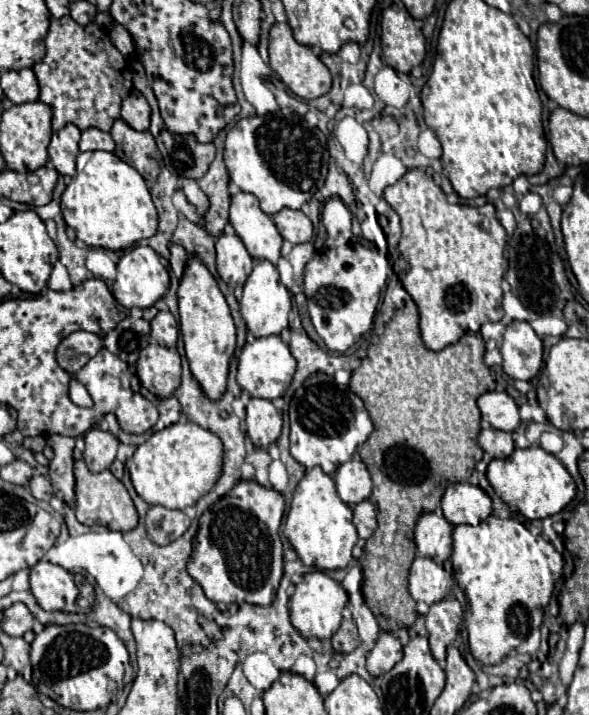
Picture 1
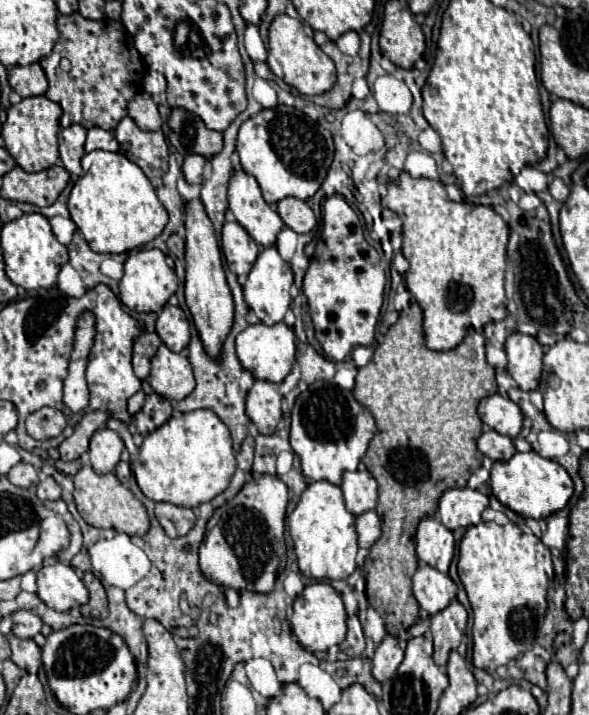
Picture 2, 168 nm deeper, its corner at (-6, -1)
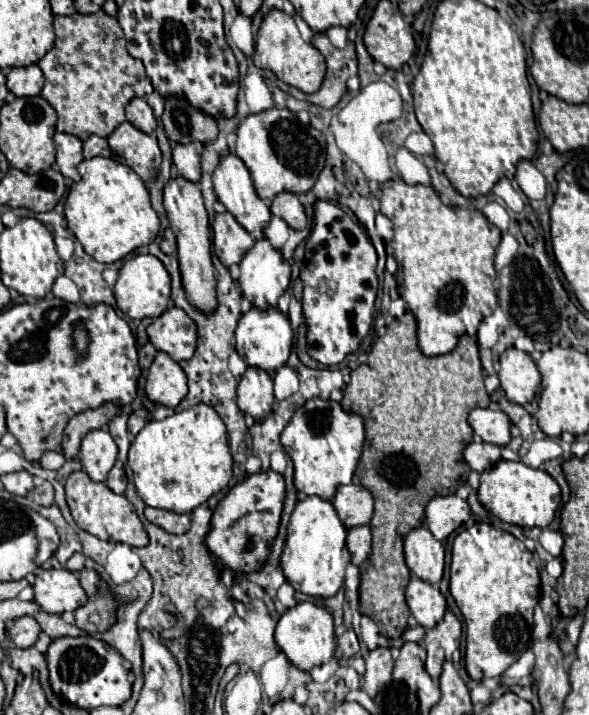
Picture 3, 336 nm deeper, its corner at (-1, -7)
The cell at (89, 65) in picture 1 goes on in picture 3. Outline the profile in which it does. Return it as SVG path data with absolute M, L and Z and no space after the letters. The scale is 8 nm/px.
M103 10L95 14L71 14L71 16L55 16L55 46L37 62L37 66L43 70L45 86L41 90L41 96L57 110L57 132L73 134L81 140L87 140L91 134L97 136L109 136L119 124L125 122L125 106L131 98L137 96L135 84L142 80L144 91L147 95L154 92L149 82L145 68L141 60L129 56L123 30L117 22L117 18L107 16Z

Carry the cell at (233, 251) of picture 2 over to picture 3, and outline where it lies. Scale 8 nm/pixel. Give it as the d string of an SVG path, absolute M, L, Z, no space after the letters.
M217 214L213 222L213 250L227 268L241 262L241 256L253 248L251 234L229 214Z

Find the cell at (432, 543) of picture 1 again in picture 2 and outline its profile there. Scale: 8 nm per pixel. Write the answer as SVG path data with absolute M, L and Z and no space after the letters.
M424 518L416 530L416 554L428 566L448 574L454 558L454 536L436 518Z

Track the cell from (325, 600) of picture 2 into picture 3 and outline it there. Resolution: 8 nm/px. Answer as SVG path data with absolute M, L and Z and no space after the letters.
M299 602L279 618L275 628L275 642L287 654L291 664L309 672L313 666L329 662L335 654L337 636L333 630L333 616L327 608L321 608L313 602Z

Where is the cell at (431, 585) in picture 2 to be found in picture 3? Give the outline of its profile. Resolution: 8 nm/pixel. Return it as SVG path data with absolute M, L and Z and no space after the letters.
M413 576L407 586L407 604L411 614L423 628L433 628L447 610L447 602L439 588Z

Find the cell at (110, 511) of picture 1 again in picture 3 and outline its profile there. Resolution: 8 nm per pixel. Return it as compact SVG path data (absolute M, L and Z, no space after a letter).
M81 470L81 472L73 472L67 478L65 492L67 492L67 504L69 504L69 510L71 510L71 516L77 522L77 526L83 528L85 532L89 532L89 534L93 534L101 540L123 542L123 544L129 544L129 546L145 546L149 542L147 532L145 532L137 512L135 512L135 506L125 496L119 496L113 490L109 490L107 484L93 482Z

